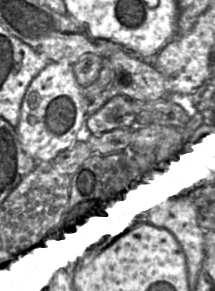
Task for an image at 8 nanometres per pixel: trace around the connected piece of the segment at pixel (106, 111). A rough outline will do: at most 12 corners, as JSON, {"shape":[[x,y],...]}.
{"shape":[[124,95],[86,118],[92,135],[142,125]]}

